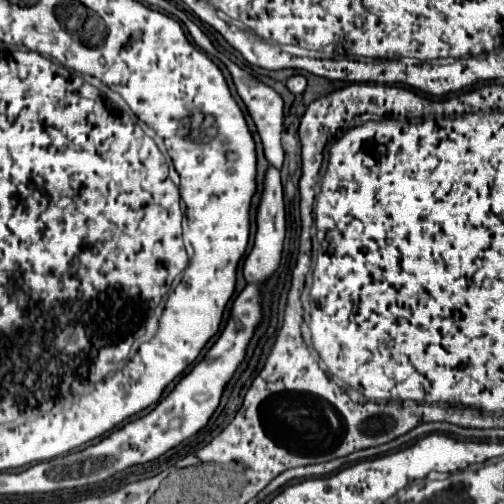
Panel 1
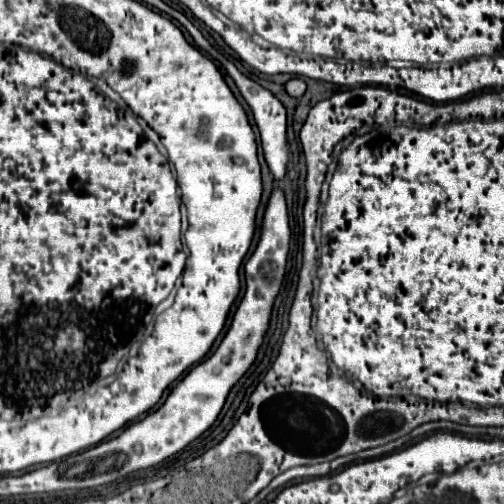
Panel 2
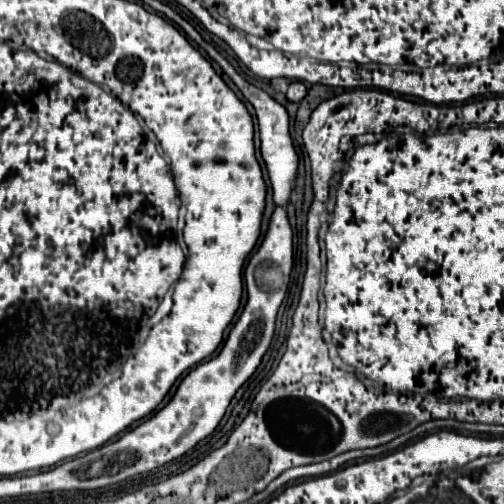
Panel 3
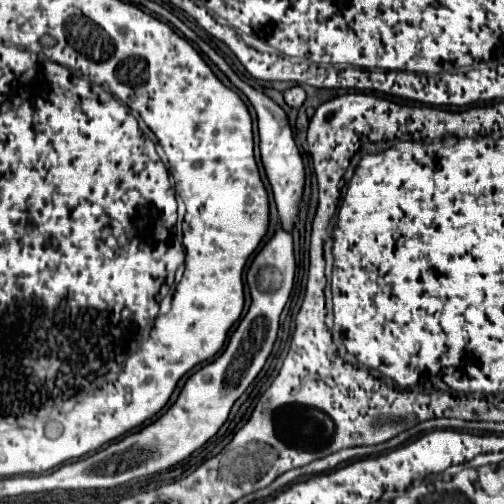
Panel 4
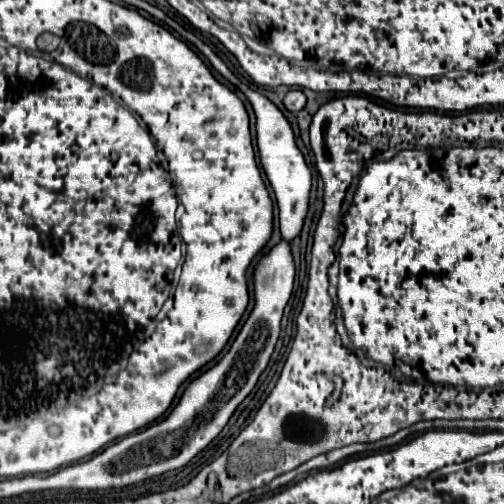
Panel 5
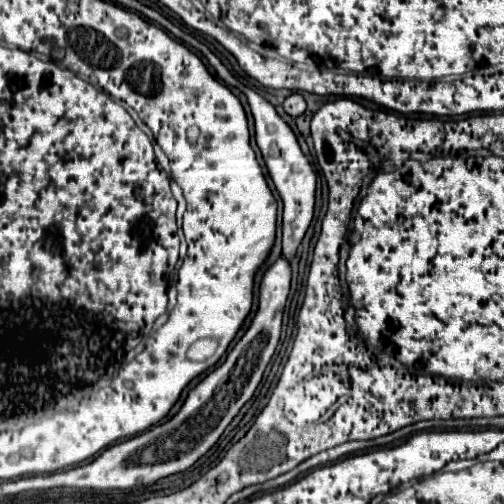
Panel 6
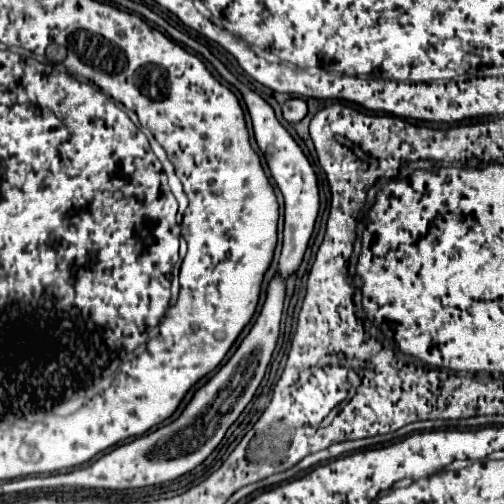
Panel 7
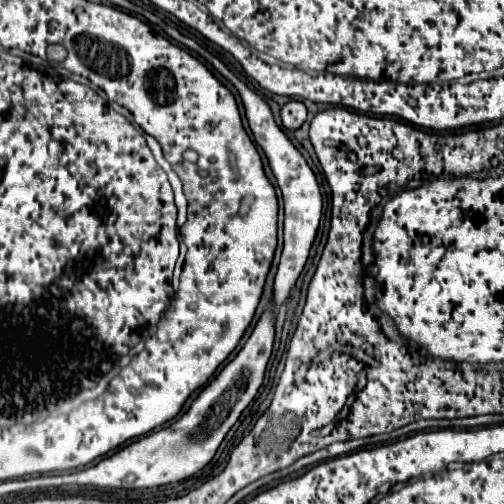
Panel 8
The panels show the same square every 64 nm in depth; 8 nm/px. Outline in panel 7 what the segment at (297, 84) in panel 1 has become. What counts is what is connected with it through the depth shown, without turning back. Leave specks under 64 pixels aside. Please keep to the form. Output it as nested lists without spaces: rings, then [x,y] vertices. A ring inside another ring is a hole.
[[[290,98],[284,102],[282,112],[284,112],[284,118],[294,124],[306,116],[306,102],[302,98]]]

